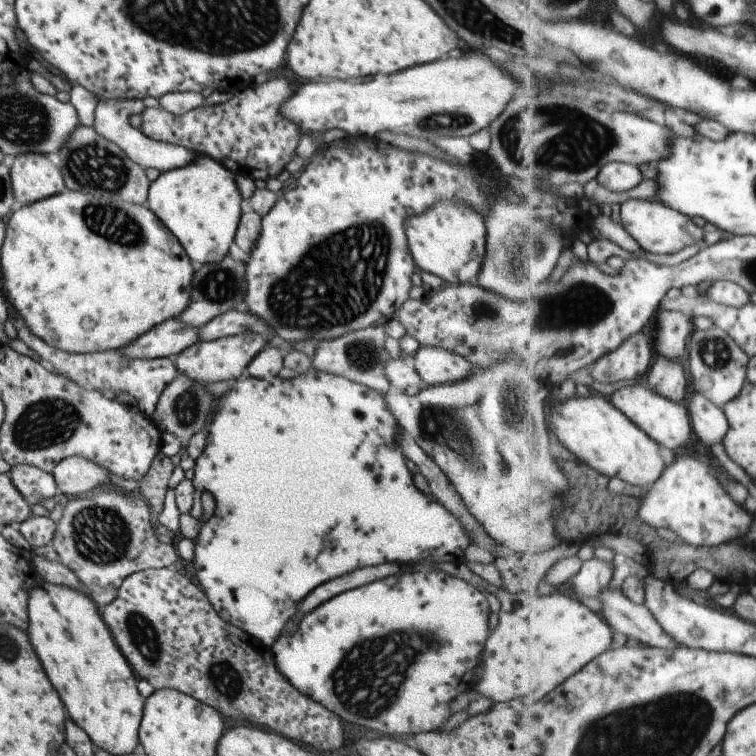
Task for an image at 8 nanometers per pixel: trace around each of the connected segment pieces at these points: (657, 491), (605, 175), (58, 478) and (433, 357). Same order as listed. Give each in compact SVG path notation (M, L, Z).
M684 456L668 466L661 479L649 487L640 499L637 514L651 530L667 528L681 535L682 540L697 546L729 543L747 534L754 522L752 514L741 508L729 492L725 492L725 486L717 478L715 470L696 456Z
M609 163L599 171L596 180L601 187L611 192L625 192L643 182L643 172L639 165Z
M81 455L66 456L50 473L59 495L67 498L79 498L79 494L97 490L100 484L110 483L110 472L106 468L84 459Z
M419 345L414 353L412 367L427 387L449 385L461 380L461 376L469 376L469 372L475 368L465 358L440 348Z

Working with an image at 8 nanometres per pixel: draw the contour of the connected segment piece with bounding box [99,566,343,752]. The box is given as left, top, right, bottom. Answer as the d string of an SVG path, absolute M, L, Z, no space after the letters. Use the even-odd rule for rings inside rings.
M173 566L160 569L145 569L126 576L115 598L99 608L100 615L108 626L120 653L129 660L129 665L138 679L145 679L154 690L170 688L192 696L201 704L213 707L221 716L237 722L247 722L255 727L263 726L307 744L319 752L337 750L343 742L339 718L325 710L322 704L303 696L291 686L275 668L273 656L267 646L243 634L233 624L225 624L213 605L209 606L205 593L197 584L177 572Z

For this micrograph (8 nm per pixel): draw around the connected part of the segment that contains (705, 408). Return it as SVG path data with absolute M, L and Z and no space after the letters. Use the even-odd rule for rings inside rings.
M699 392L691 394L686 407L691 414L692 426L698 441L706 447L722 444L729 431L723 407L715 404L713 400L708 400L707 396L702 396Z

